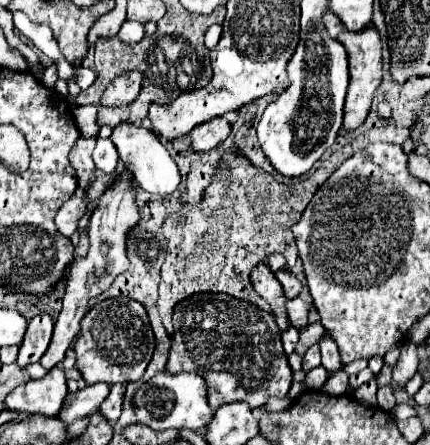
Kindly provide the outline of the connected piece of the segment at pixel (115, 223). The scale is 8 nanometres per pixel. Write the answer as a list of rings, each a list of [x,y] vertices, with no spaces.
[[[124,169],[116,177],[112,187],[108,187],[104,191],[104,195],[98,199],[96,209],[92,211],[90,225],[88,225],[88,233],[90,233],[88,255],[82,257],[82,259],[74,259],[74,263],[70,267],[70,277],[68,277],[68,283],[66,283],[66,295],[64,295],[64,307],[62,307],[62,311],[60,311],[56,323],[54,323],[54,335],[52,335],[50,347],[46,349],[46,353],[40,359],[40,365],[46,371],[50,371],[54,365],[58,365],[64,359],[72,339],[80,331],[80,321],[88,311],[88,307],[86,307],[88,299],[102,293],[102,289],[106,289],[118,273],[124,273],[128,269],[124,235],[136,223],[138,223],[138,211],[136,211],[136,205],[134,205],[132,181],[130,181],[130,173],[126,173],[126,169]]]

